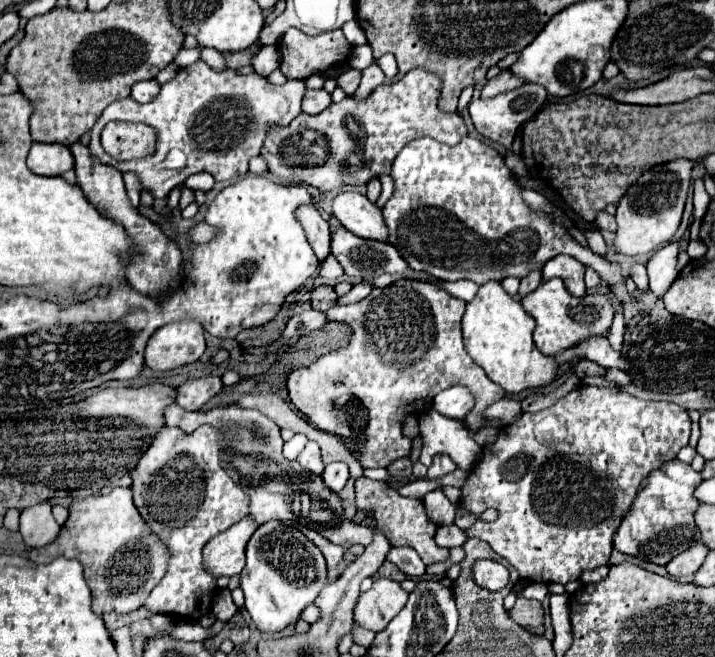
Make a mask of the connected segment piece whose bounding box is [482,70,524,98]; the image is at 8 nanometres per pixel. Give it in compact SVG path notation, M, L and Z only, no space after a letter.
M502 70L496 78L488 80L486 86L482 88L482 96L484 98L492 98L496 94L502 94L502 92L508 92L508 90L514 90L522 84L524 80L520 76L514 76L514 72L510 70Z

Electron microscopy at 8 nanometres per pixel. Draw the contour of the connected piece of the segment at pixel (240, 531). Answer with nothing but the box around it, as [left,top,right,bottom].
[202,518,258,578]

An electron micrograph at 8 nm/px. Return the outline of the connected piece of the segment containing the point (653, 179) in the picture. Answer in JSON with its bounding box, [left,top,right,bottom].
[614,160,696,256]

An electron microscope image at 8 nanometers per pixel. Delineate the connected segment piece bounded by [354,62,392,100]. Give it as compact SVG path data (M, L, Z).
M374 62L372 66L368 66L368 68L362 72L362 82L360 82L360 86L358 86L354 98L356 98L356 100L368 98L368 96L372 94L372 90L374 90L376 86L380 86L380 84L392 84L392 80L388 80L388 78L384 76L384 72L380 72L380 66Z

